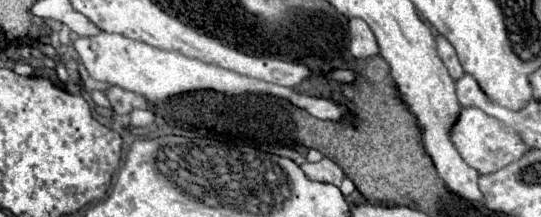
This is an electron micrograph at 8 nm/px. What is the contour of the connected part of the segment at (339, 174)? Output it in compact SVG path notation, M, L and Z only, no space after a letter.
M322 158L322 160L316 162L316 164L304 162L304 164L302 164L302 170L304 170L304 174L306 174L310 180L328 182L328 184L334 184L334 186L340 186L340 182L342 182L342 178L344 178L342 168L340 168L336 162L332 162L330 158Z

